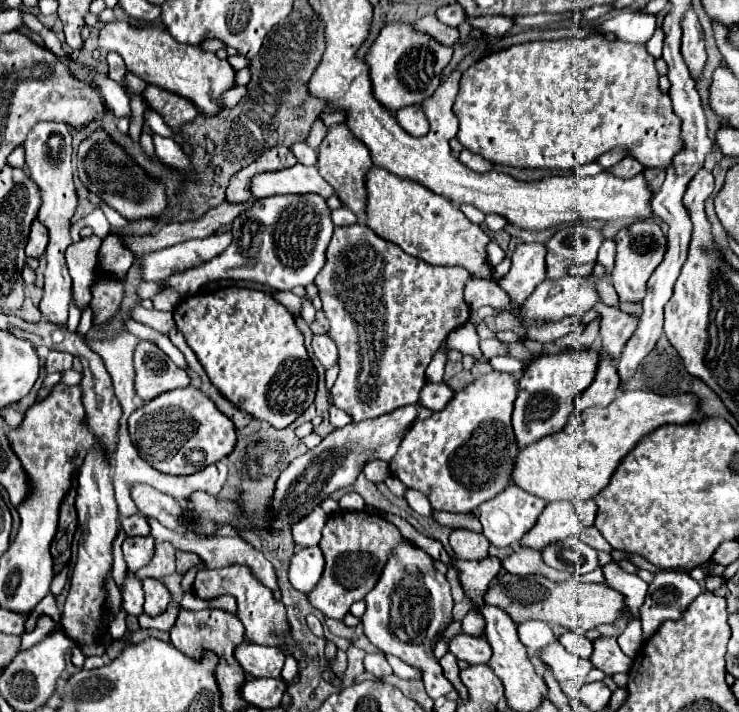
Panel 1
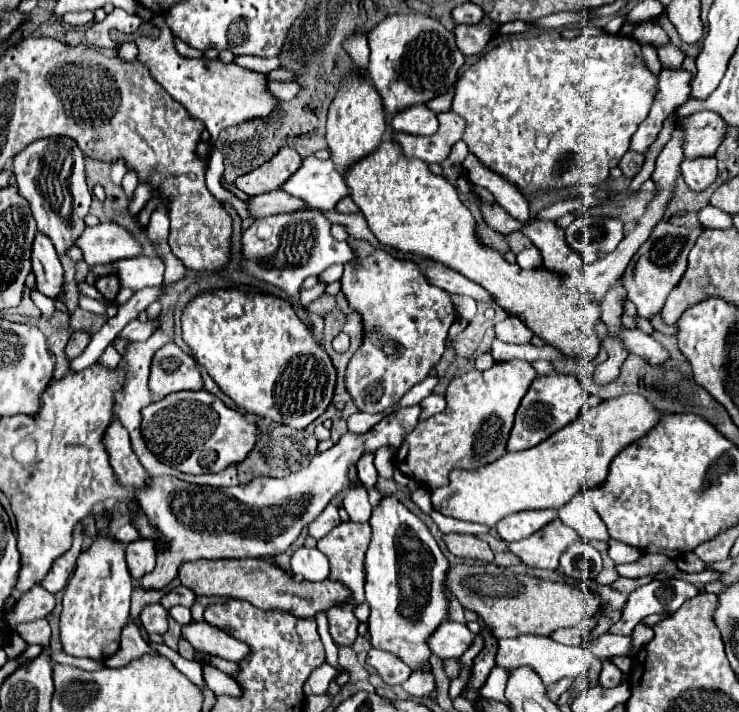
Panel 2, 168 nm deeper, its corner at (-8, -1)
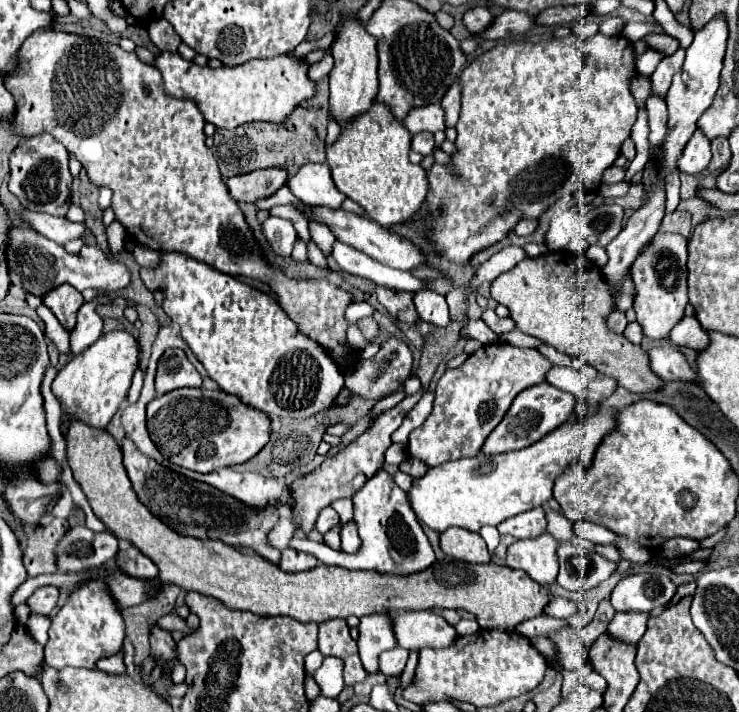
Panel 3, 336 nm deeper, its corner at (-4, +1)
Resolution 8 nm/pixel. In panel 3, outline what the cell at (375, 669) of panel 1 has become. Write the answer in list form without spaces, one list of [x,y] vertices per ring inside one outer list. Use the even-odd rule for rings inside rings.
[[[394,647],[392,651],[384,651],[380,655],[380,671],[386,677],[400,675],[406,667],[406,661],[408,661],[408,651],[404,651],[404,647]]]

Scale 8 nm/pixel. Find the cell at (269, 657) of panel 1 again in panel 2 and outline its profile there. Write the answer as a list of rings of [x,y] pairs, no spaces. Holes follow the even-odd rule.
[[[206,621],[184,625],[182,635],[192,643],[192,647],[196,647],[198,653],[218,655],[228,661],[240,661],[240,657],[246,657],[250,653],[248,645],[236,641],[234,637],[228,637],[228,633],[208,625]]]

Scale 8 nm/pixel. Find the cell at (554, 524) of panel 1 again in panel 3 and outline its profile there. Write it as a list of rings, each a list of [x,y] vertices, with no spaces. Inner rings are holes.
[[[544,533],[536,539],[522,539],[508,547],[506,565],[512,569],[522,569],[530,579],[548,587],[556,581],[558,559],[556,559],[558,541]]]

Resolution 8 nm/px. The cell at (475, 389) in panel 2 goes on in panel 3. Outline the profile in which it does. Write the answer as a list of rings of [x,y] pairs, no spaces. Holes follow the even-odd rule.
[[[488,343],[474,351],[458,369],[446,371],[434,391],[434,409],[430,417],[410,433],[408,453],[428,467],[444,461],[474,457],[492,429],[502,421],[514,397],[546,381],[552,363],[538,349],[514,347],[510,343]]]

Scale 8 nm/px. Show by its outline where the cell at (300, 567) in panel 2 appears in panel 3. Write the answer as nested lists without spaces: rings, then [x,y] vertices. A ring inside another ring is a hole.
[[[284,549],[282,551],[282,559],[280,559],[280,569],[286,573],[300,573],[300,571],[308,571],[312,567],[316,567],[318,561],[308,555],[308,553],[300,553],[294,549]]]

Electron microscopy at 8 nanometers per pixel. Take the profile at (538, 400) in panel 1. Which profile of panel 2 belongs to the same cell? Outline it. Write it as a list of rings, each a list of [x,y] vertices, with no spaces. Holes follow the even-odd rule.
[[[564,373],[538,375],[536,381],[532,381],[528,393],[524,395],[524,399],[516,411],[516,421],[510,431],[508,451],[530,449],[530,447],[542,443],[544,439],[548,439],[558,429],[572,423],[580,415],[580,411],[586,407],[586,399],[588,399],[588,395],[574,375],[564,375]]]

